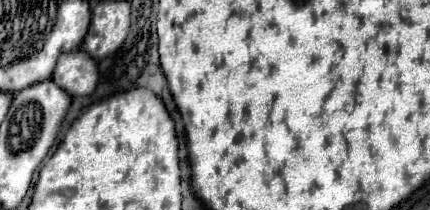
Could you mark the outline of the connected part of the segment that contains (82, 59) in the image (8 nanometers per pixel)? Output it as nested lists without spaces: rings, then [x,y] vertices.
[[[81,48],[61,54],[53,70],[53,82],[57,82],[69,96],[89,96],[97,86],[97,78],[97,62],[93,62]]]

